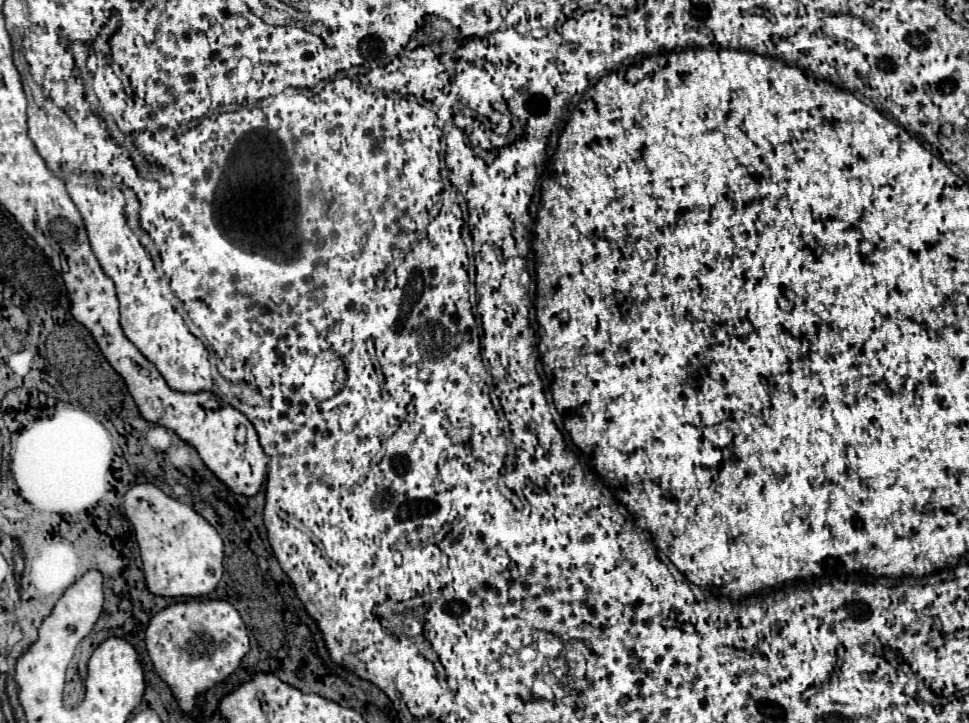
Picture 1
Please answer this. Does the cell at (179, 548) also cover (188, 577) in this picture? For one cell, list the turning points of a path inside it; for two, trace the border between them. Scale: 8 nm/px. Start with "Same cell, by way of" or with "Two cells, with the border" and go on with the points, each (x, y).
Same cell, by way of (179, 563)

